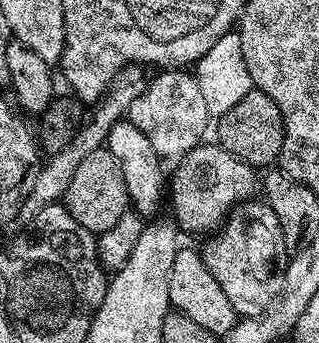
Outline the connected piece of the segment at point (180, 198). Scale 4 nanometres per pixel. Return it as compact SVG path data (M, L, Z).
M207 145L194 146L174 163L175 171L169 174L169 206L175 209L173 221L184 235L218 231L231 212L257 190L257 174L248 162L233 156L224 146Z

